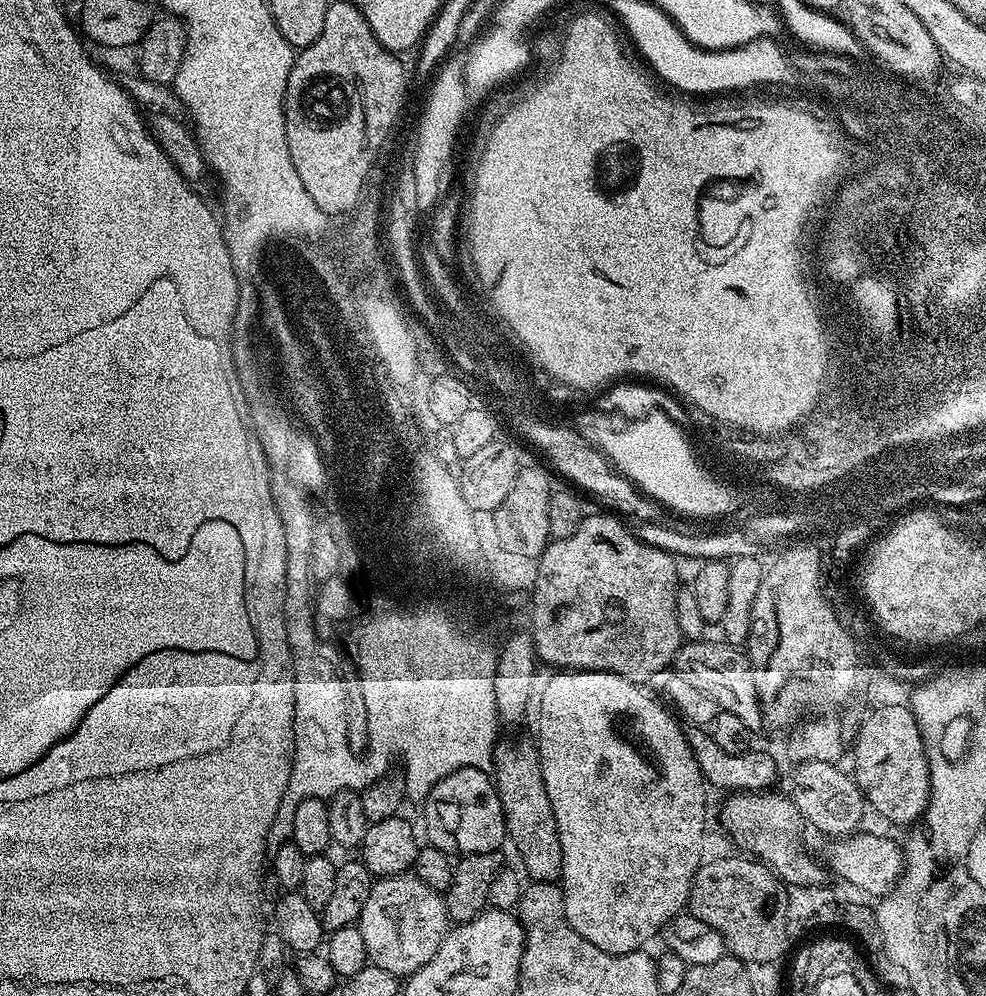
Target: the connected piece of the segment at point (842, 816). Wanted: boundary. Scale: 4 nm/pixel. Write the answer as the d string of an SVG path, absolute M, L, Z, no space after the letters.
M806 762L795 765L792 780L794 782L790 795L799 810L803 821L816 830L824 833L821 835L830 838L844 838L853 835L863 823L866 811L866 801L863 792L857 786L855 779L848 773L842 772L839 765L828 762Z

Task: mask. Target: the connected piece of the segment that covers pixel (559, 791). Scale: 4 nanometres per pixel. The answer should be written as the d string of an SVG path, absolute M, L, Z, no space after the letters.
M556 670L551 673L553 676L549 678L544 684L544 693L538 696L538 704L540 700L540 717L536 720L536 736L534 735L534 743L536 746L536 753L540 755L540 769L542 770L542 782L546 782L546 794L550 798L550 810L554 810L554 822L556 823L556 833L560 839L562 846L562 874L560 880L564 890L564 913L568 919L568 924L578 934L582 934L586 938L586 942L594 942L594 946L598 946L598 950L606 950L615 956L620 955L621 952L634 952L645 947L644 943L651 938L652 935L659 933L664 925L668 924L685 911L685 908L680 905L680 900L688 903L688 895L692 889L692 880L696 877L696 872L700 869L704 856L704 827L708 824L708 796L704 793L706 789L706 781L702 770L698 766L696 756L692 752L692 747L688 744L688 738L685 729L679 728L676 725L677 717L671 711L667 712L654 697L648 692L643 692L645 689L639 684L635 684L633 680L622 678L613 672L578 672L575 670Z

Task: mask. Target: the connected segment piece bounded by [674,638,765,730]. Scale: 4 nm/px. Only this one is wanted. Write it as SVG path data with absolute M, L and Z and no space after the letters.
M701 638L681 643L680 649L676 651L675 671L691 685L698 686L700 690L712 696L720 710L738 714L738 718L742 718L742 722L746 722L748 728L759 729L759 724L763 725L765 718L747 655L739 647L727 642L708 639Z

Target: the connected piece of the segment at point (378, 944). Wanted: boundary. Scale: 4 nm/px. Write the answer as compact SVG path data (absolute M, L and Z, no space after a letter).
M405 874L403 876L385 876L373 883L370 898L366 898L366 906L362 906L358 927L366 942L369 961L373 965L381 967L382 970L388 970L394 976L407 978L422 966L426 966L426 962L430 962L430 958L434 958L434 954L438 954L438 946L442 946L442 942L450 930L450 921L443 895L416 879L415 875Z

